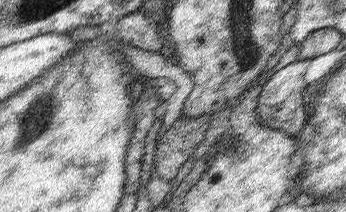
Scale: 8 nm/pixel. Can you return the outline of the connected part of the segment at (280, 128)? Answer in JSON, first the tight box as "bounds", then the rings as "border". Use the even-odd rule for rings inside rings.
{"bounds":[257,58,311,136],"border":[[[307,58],[288,64],[272,75],[262,87],[257,108],[262,114],[262,119],[268,126],[274,128],[277,134],[285,131],[288,135],[298,136],[306,124],[309,107],[305,105],[303,92],[308,84],[305,72],[310,61],[311,59]]]}

